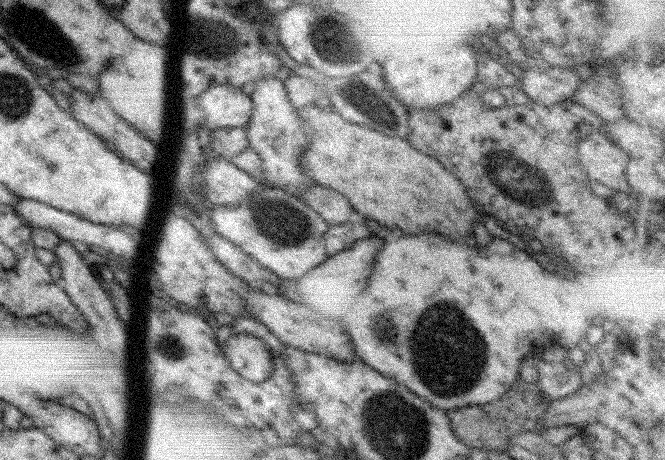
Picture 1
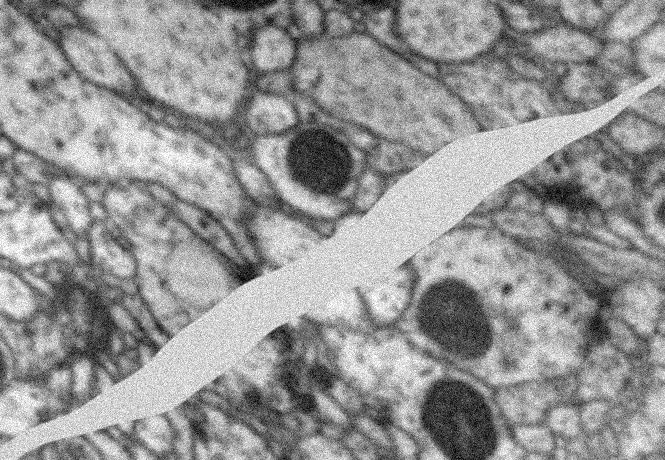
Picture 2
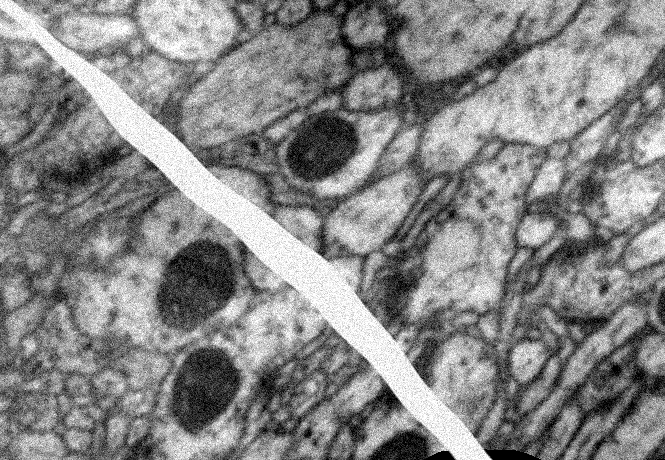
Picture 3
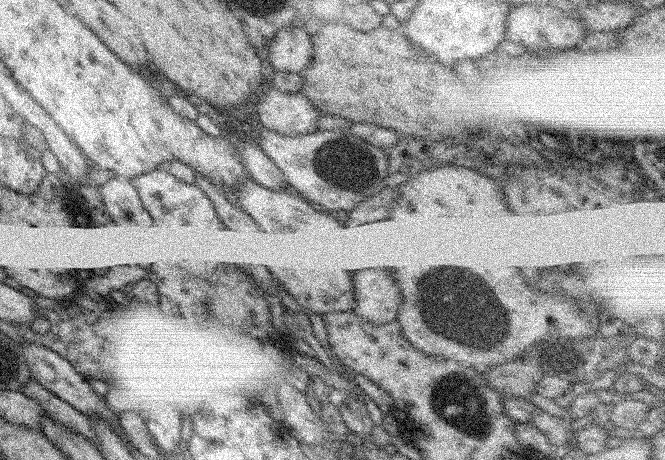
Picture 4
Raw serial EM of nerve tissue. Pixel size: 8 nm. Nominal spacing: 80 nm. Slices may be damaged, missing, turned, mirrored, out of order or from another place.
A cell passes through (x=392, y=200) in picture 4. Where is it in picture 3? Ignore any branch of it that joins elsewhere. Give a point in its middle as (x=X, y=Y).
(x=283, y=193)

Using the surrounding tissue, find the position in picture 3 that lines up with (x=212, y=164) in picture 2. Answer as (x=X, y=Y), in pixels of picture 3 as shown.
(x=431, y=136)

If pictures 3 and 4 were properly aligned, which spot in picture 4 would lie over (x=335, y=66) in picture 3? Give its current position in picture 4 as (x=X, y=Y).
(x=329, y=87)

